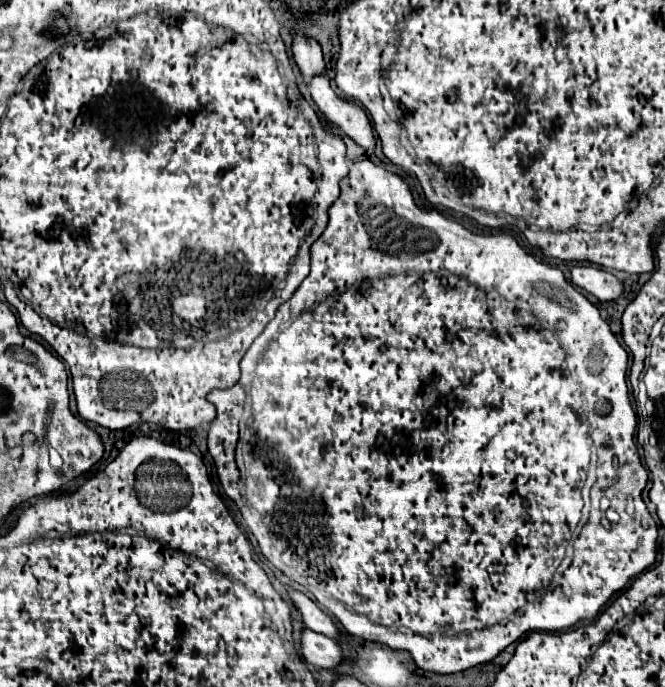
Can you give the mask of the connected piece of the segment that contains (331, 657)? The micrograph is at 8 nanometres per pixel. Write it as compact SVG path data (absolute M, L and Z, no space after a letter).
M303 630L303 642L301 642L301 652L303 658L313 664L319 670L337 670L337 666L343 662L343 650L341 646L331 640L325 638L323 634L317 634L313 630Z

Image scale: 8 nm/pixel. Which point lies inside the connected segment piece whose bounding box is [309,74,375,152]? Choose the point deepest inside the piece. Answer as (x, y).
(348, 117)

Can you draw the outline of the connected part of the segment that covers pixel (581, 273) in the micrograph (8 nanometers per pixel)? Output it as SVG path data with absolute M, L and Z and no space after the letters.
M573 266L571 280L575 286L593 294L601 302L617 300L623 294L623 282L597 266Z

